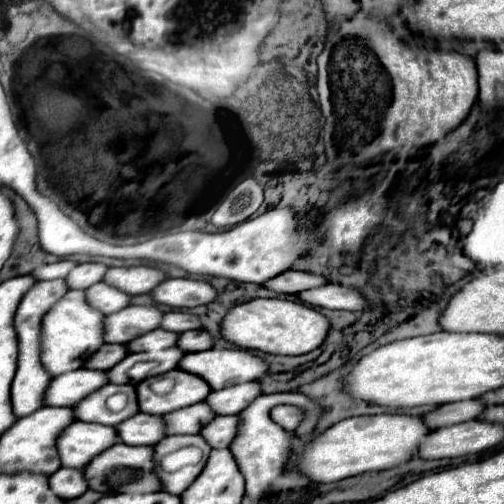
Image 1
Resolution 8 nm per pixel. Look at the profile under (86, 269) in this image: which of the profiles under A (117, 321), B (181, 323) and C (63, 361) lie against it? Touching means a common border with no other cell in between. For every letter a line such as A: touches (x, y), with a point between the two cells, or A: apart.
A: apart
B: apart
C: touches (75, 289)

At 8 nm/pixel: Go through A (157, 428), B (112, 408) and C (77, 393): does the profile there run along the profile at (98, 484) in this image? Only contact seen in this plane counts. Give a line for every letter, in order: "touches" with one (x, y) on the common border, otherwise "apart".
A: touches (134, 445)
B: apart
C: apart

